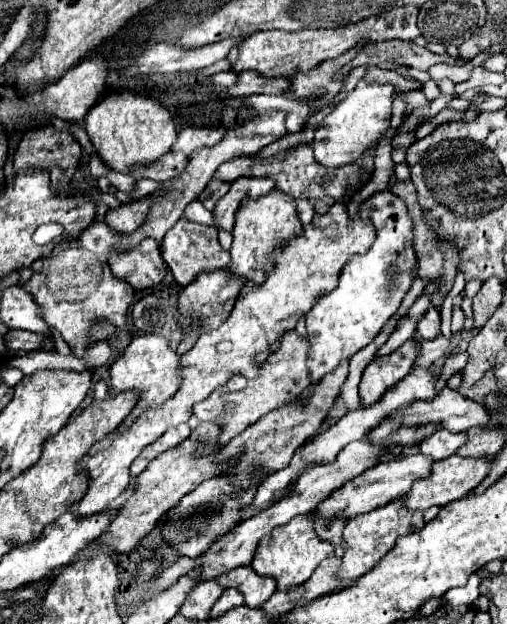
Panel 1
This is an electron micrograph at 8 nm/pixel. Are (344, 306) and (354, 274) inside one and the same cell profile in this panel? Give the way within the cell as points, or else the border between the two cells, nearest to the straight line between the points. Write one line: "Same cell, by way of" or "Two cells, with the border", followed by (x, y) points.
Same cell, by way of (347, 289)

